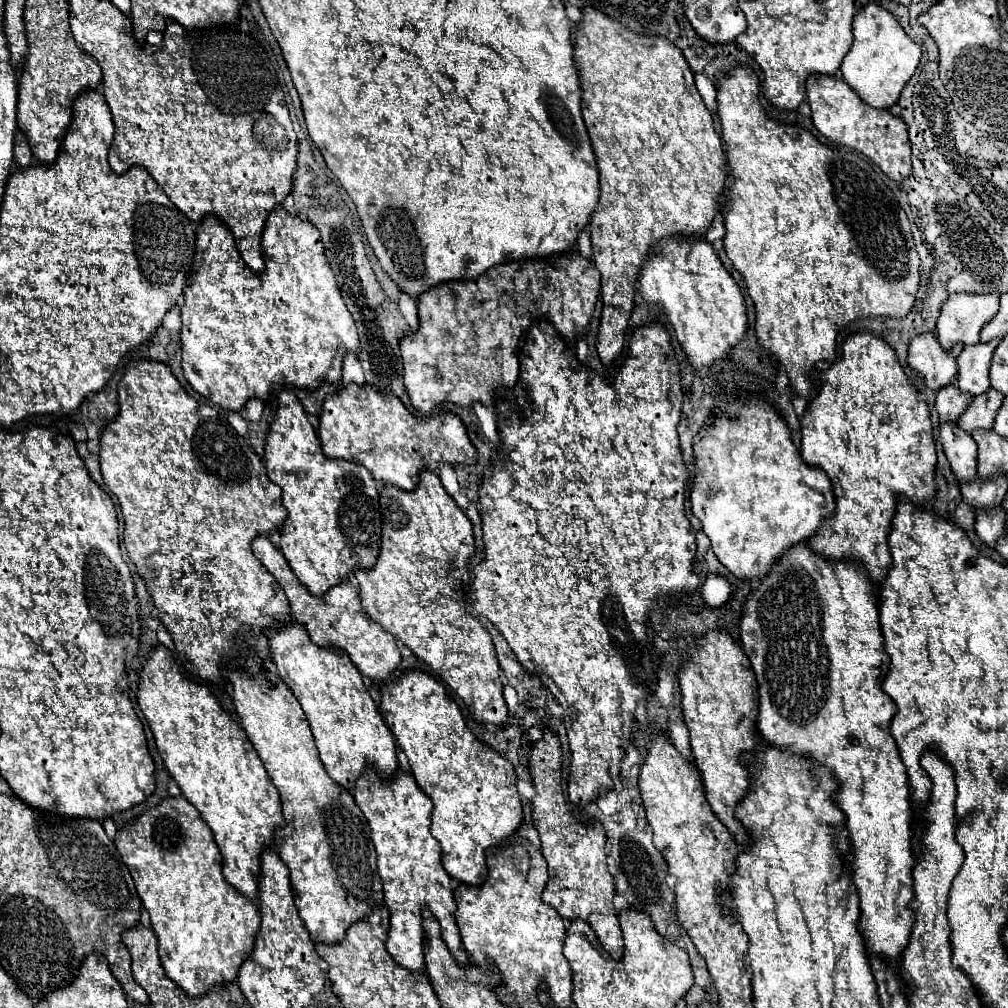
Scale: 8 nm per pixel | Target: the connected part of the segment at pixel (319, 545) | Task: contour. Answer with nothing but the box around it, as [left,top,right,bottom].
[263,390,383,596]

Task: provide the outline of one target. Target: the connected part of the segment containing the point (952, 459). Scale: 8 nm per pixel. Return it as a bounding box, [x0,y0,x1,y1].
[941,424,977,484]

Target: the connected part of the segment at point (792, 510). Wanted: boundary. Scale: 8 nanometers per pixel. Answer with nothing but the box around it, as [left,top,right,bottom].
[689,400,835,580]

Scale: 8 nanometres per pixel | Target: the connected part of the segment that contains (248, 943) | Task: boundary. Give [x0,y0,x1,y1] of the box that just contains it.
[115,796,261,998]

